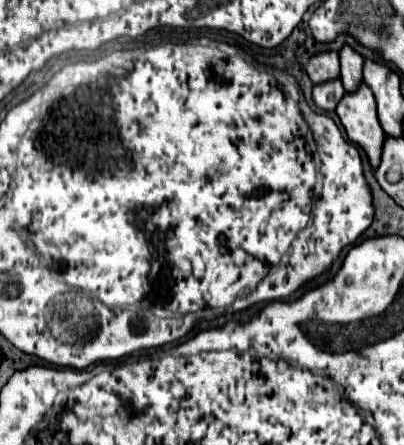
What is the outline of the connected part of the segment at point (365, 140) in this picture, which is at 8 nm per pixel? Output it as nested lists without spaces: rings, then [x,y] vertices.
[[[361,81],[355,91],[345,93],[335,111],[347,131],[349,141],[359,143],[367,151],[371,165],[377,167],[381,159],[381,145],[385,133],[379,125],[375,111],[375,97],[367,87],[367,83]]]

